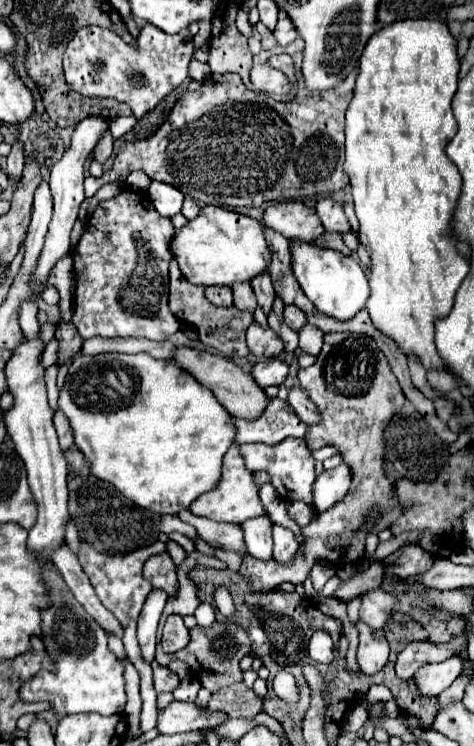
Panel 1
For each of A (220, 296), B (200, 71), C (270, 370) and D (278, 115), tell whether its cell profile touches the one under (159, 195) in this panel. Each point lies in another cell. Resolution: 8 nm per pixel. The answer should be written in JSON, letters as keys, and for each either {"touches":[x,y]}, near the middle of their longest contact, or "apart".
{"A":"apart","B":"apart","C":"apart","D":{"touches":[170,185]}}

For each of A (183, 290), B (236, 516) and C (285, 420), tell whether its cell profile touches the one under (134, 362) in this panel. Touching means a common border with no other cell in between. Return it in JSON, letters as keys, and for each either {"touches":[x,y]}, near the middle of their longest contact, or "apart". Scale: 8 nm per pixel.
{"A":"apart","B":{"touches":[219,477]},"C":{"touches":[235,430]}}

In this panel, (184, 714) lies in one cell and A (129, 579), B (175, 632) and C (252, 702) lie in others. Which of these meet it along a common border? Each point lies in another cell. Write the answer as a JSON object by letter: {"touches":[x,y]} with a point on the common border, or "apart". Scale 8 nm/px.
{"A":{"touches":[156,717]},"B":"apart","C":{"touches":[217,711]}}

